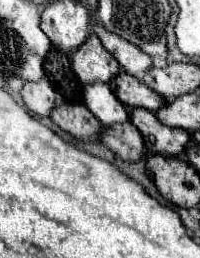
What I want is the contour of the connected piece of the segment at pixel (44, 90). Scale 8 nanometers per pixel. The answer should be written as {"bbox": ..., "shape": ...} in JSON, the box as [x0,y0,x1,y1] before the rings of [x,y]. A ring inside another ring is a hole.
{"bbox":[22,81,56,117],"shape":[[[40,81],[36,85],[24,85],[22,97],[26,107],[40,117],[50,117],[52,109],[56,107],[56,93],[48,81]]]}

